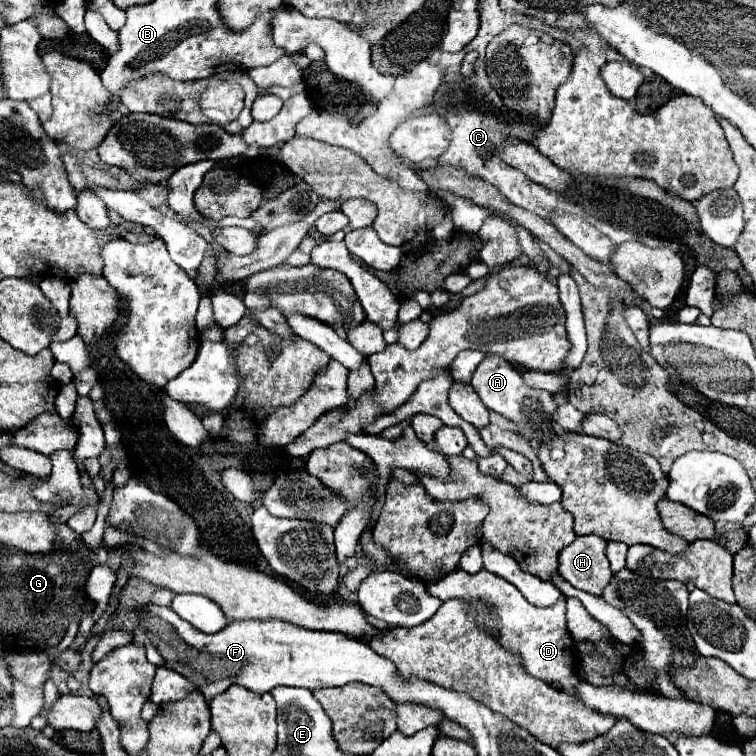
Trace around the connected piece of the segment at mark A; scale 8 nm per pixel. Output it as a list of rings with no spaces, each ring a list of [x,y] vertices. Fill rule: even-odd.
[[[487,354],[487,358],[477,366],[471,386],[477,390],[483,404],[489,410],[495,410],[501,416],[505,416],[509,422],[513,422],[515,432],[521,434],[525,440],[533,444],[541,444],[541,442],[549,442],[557,434],[553,420],[553,414],[557,412],[557,402],[553,400],[553,394],[549,394],[547,390],[525,386],[521,374],[505,358]]]

